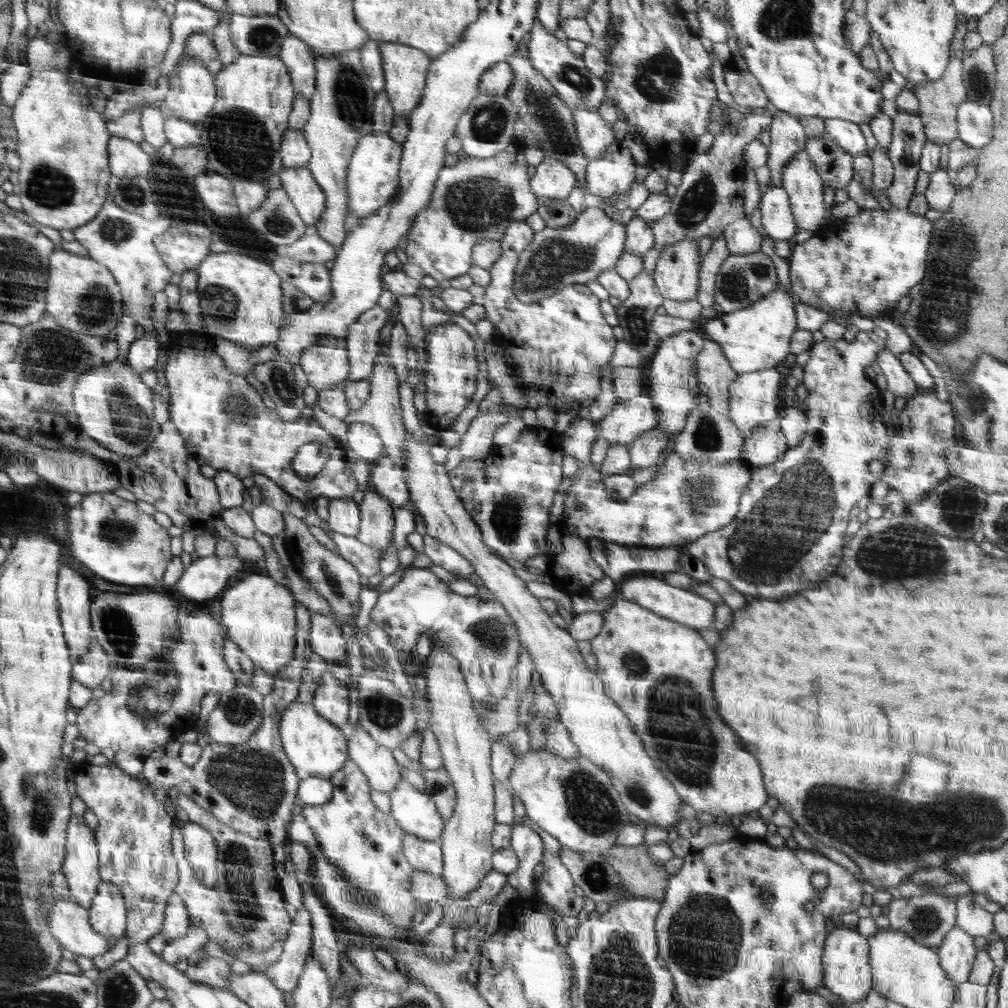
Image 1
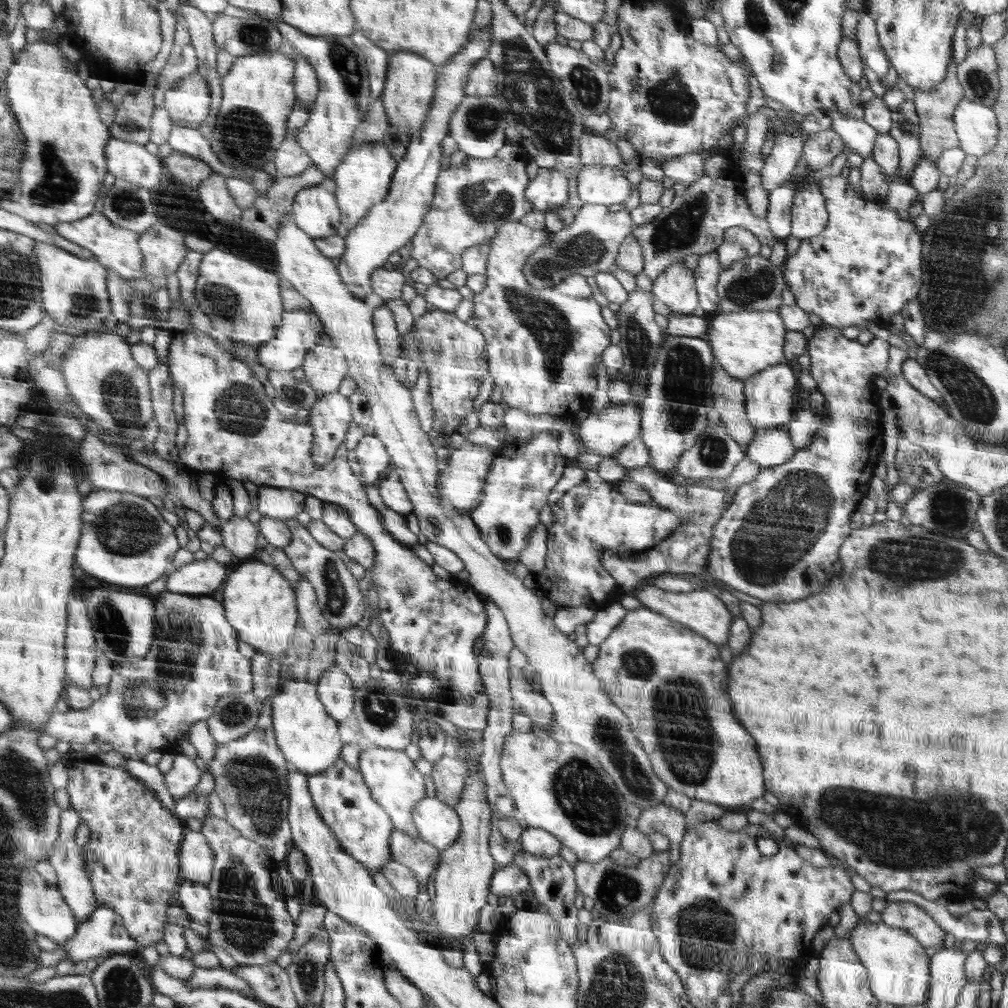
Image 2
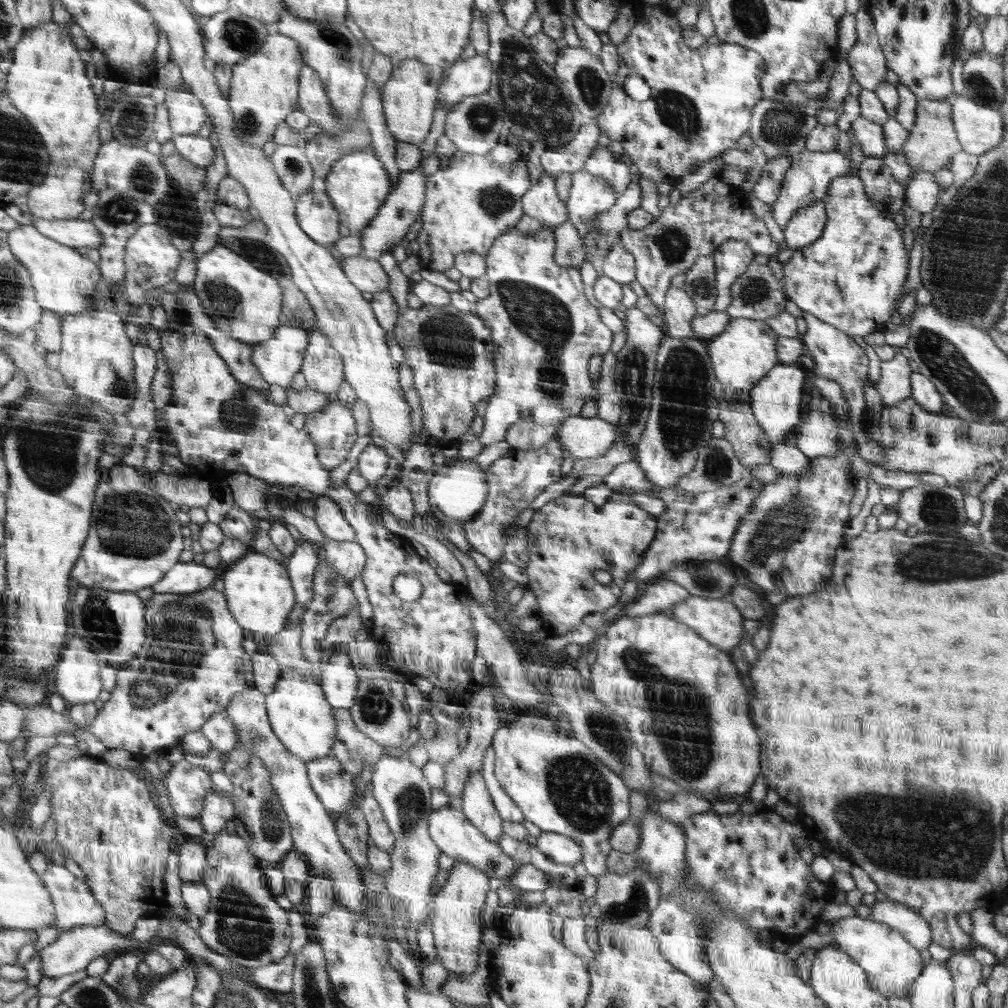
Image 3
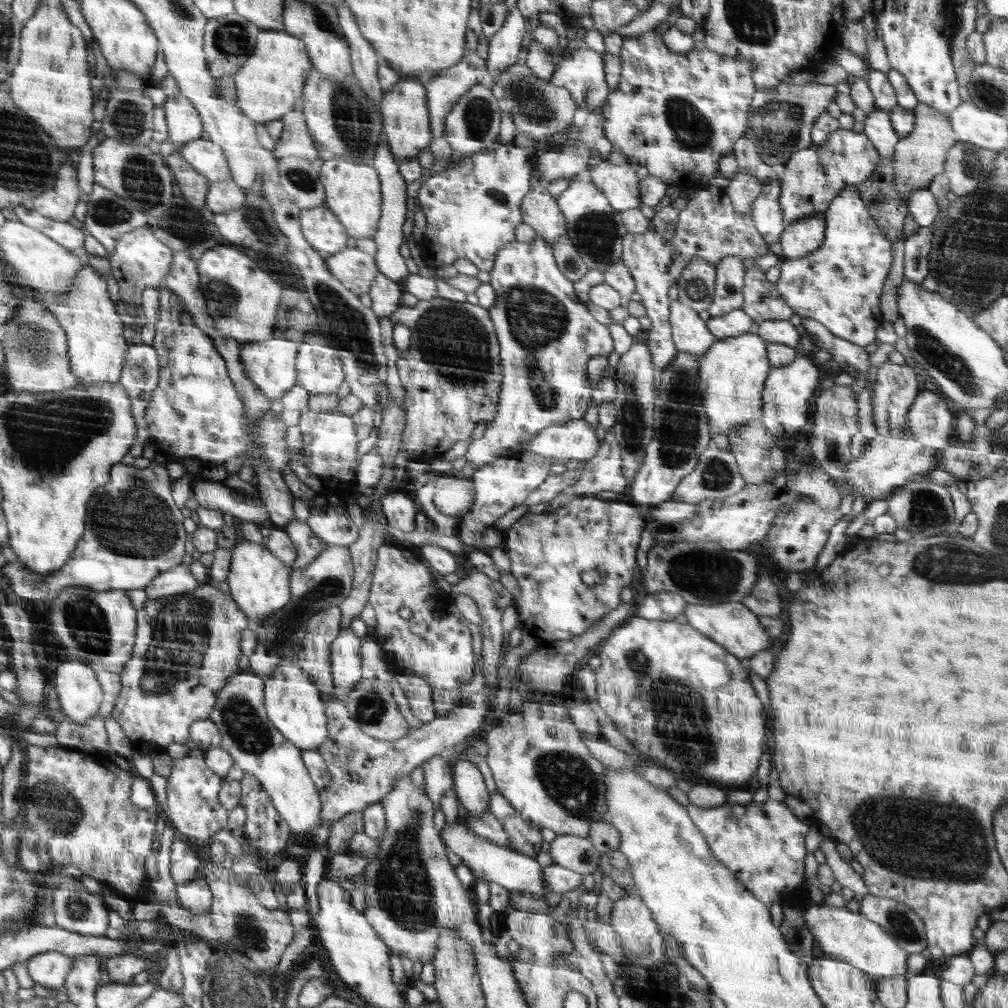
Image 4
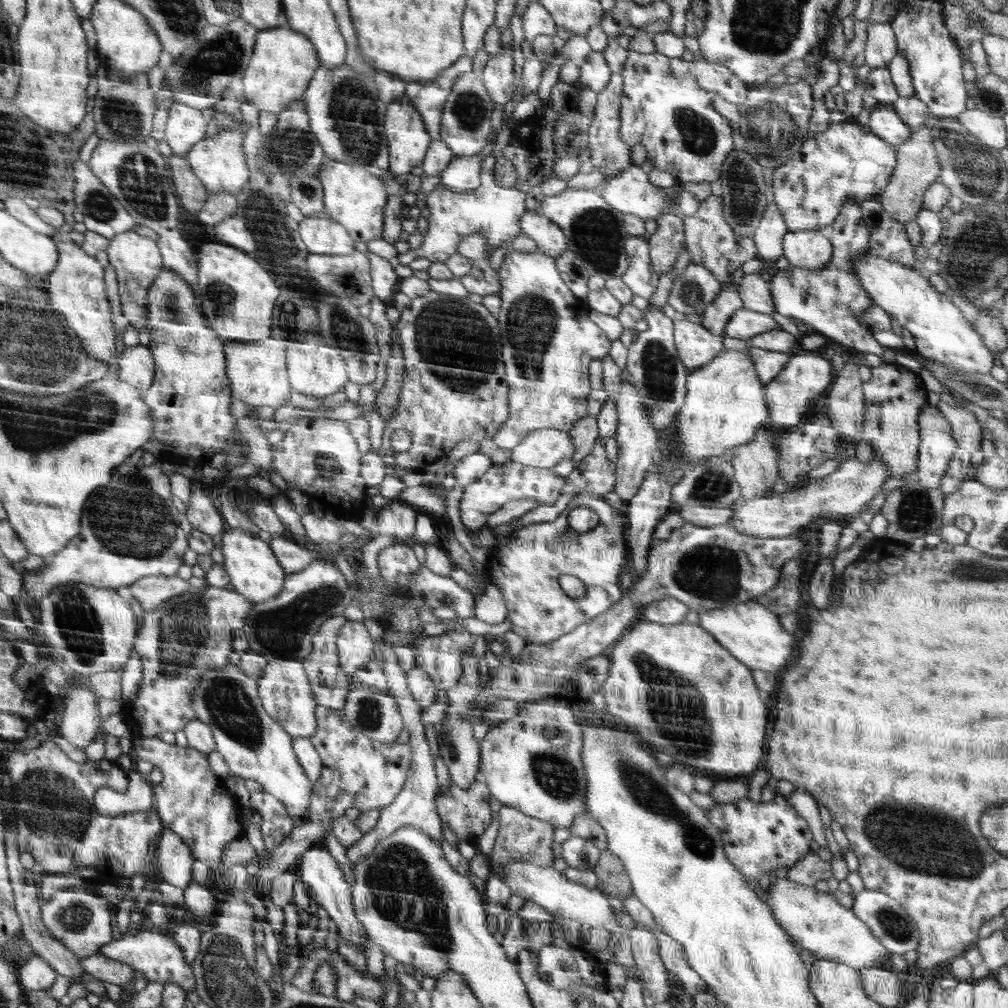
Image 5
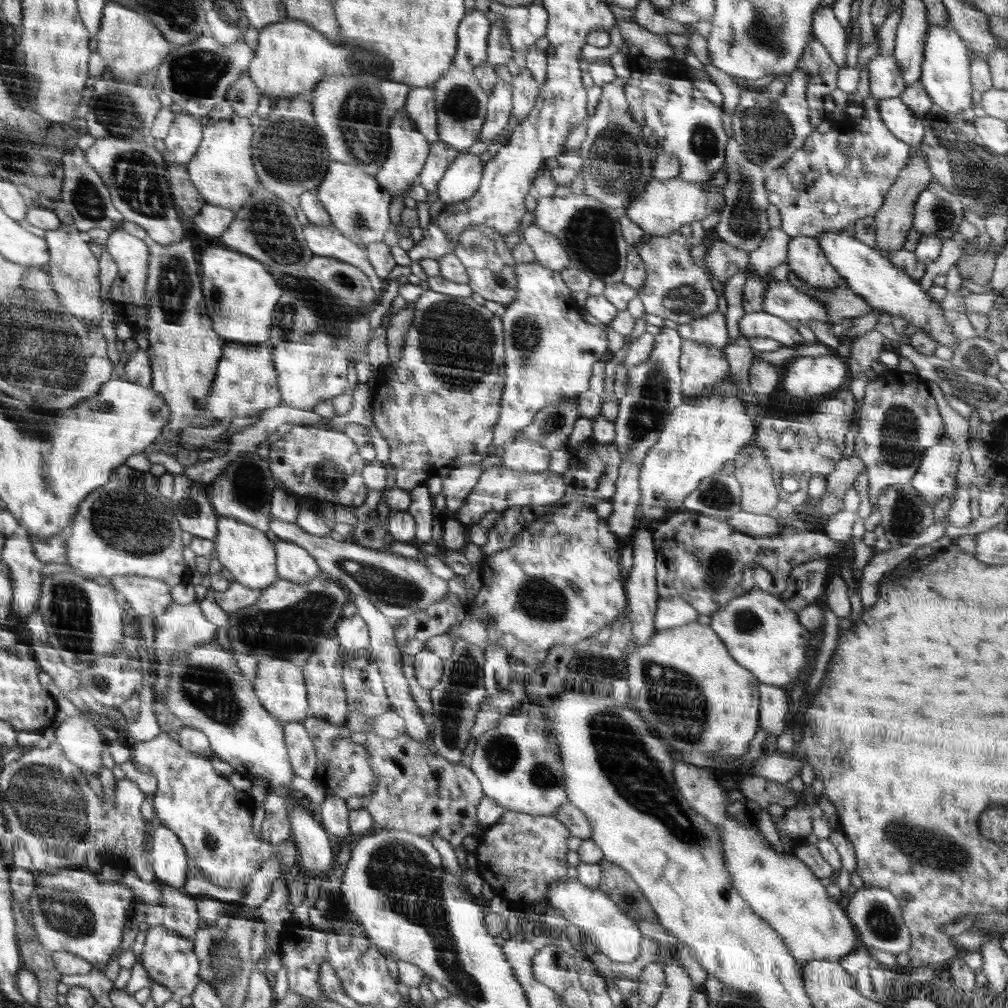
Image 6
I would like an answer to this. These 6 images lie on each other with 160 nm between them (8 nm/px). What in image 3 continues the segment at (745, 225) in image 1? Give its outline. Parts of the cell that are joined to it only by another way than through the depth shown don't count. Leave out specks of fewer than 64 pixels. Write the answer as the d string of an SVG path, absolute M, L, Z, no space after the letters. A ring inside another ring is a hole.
M726 241L714 254L717 259L717 308L725 311L731 301L730 286L754 261L755 252L744 241Z

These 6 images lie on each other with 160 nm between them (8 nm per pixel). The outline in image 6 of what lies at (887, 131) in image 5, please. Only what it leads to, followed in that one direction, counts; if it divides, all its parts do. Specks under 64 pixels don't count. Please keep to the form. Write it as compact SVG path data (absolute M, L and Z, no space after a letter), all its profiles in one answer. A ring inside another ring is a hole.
M900 97L880 99L879 114L888 130L898 140L912 146L922 142L925 125L910 112Z

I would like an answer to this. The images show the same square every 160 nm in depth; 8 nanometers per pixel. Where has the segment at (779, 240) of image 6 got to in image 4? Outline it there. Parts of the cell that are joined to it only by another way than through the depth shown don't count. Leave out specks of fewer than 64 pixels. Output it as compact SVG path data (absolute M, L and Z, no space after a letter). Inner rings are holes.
M780 178L761 182L761 191L754 200L751 210L754 224L762 238L769 244L779 242L782 231L786 228L783 223L782 207L779 203L781 193Z

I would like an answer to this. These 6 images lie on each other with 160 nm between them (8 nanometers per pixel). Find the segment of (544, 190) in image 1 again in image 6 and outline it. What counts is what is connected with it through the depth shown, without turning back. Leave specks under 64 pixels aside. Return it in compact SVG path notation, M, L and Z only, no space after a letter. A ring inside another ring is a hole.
M532 224L523 230L523 239L533 250L535 262L547 269L560 272L572 264L565 245L554 233Z

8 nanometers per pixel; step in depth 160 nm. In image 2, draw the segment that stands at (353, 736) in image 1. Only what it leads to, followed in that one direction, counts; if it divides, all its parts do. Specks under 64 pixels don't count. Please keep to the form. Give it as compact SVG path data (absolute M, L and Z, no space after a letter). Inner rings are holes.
M382 747L361 751L358 762L366 786L372 791L373 798L392 816L393 825L420 840L413 814L417 802L424 798L424 780L416 763L402 750Z

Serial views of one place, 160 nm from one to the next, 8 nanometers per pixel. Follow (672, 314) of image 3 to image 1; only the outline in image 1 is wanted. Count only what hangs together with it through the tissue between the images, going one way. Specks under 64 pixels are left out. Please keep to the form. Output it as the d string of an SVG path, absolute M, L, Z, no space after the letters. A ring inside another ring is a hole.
M678 241L664 249L656 263L654 273L651 274L658 288L659 294L666 299L692 301L700 290L700 270L702 256L698 253L698 241Z

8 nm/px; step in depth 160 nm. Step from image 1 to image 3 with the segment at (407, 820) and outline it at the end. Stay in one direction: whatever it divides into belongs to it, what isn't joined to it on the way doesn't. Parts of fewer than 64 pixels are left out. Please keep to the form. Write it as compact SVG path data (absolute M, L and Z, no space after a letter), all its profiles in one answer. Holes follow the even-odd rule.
M450 804L443 805L430 814L429 834L442 853L456 861L464 861L477 867L484 874L490 875L490 878L509 880L510 877L516 876L517 870L522 866L517 859L510 858L498 843L486 838L485 834L466 818L464 810Z

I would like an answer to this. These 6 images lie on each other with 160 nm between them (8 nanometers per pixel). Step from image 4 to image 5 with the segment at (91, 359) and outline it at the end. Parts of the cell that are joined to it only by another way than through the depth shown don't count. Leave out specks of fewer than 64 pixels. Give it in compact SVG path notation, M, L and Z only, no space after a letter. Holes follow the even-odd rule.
M67 236L56 238L56 243L60 248L60 260L48 278L49 298L54 310L63 314L68 325L73 327L89 356L104 362L116 360L112 314L104 292L104 268Z

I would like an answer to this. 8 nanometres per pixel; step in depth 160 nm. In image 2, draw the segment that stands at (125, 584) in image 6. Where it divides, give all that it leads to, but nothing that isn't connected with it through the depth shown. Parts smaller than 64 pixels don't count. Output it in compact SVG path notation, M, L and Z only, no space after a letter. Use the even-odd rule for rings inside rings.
M212 558L194 560L172 571L167 578L168 592L184 595L206 595L216 590L226 578L226 568Z

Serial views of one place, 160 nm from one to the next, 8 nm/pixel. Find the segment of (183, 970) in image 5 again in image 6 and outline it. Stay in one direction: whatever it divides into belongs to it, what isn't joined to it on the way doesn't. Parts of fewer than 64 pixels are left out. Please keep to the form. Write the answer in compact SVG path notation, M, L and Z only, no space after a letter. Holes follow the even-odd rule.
M164 927L149 928L140 954L140 964L146 969L154 983L168 987L173 992L173 1000L190 997L199 980L200 961L193 951L193 941Z

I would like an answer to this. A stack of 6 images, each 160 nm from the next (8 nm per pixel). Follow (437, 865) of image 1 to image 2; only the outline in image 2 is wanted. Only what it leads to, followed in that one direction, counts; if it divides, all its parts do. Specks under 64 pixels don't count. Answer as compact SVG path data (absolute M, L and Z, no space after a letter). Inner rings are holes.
M395 828L389 840L391 860L412 869L419 883L426 885L435 874L440 850L422 840L413 839L407 832Z

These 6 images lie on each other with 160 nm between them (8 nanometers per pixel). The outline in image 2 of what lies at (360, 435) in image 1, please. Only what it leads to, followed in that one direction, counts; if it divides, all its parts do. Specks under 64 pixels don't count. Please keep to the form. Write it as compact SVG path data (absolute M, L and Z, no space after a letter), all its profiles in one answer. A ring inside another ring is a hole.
M370 431L358 441L354 454L363 470L363 482L367 484L382 479L391 469L391 458L384 443Z

